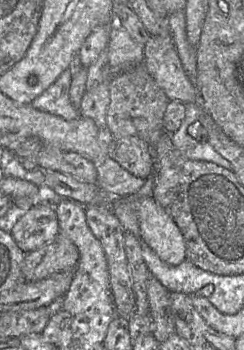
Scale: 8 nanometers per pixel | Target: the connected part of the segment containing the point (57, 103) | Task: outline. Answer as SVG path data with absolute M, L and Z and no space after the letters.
M70 68L65 69L43 93L32 101L31 105L66 120L79 117L79 109L73 106L69 98L72 77Z

